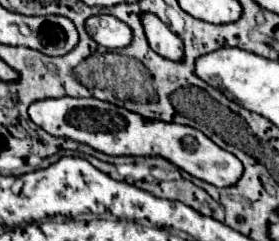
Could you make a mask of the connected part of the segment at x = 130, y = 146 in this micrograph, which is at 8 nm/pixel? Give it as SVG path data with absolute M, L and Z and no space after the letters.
M58 97L40 99L28 107L30 119L54 137L66 137L78 143L86 143L92 149L106 155L142 155L142 157L162 157L176 165L178 169L204 179L216 187L228 187L242 175L242 163L228 151L214 145L202 131L188 125L166 123L160 119L144 119L140 113L128 111L124 107L112 105L100 99L80 99L80 97Z

